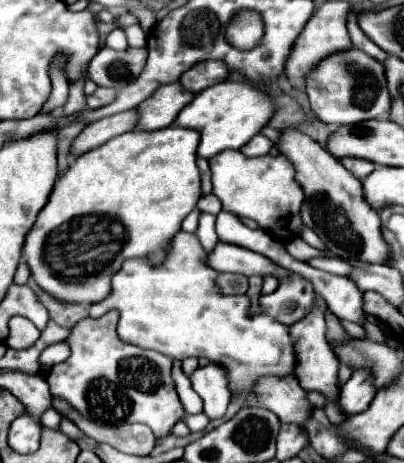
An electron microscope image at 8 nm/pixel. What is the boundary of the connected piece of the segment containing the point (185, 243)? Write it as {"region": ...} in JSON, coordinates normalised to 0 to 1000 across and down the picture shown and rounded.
{"region":[[[443,501],[433,505],[413,562],[394,575],[374,575],[359,562],[314,562],[304,579],[280,596],[280,626],[275,635],[240,657],[220,661],[225,687],[250,687],[265,670],[295,670],[300,687],[290,700],[290,726],[349,752],[374,752],[403,760],[433,778],[458,773],[512,773],[562,799],[567,812],[567,847],[577,855],[606,855],[616,868],[631,873],[631,829],[641,812],[710,812],[730,799],[730,734],[715,721],[715,708],[691,691],[656,683],[656,678],[616,678],[621,652],[611,635],[557,639],[542,631],[537,618],[537,583],[512,570],[507,540],[493,531],[483,505]]]}

